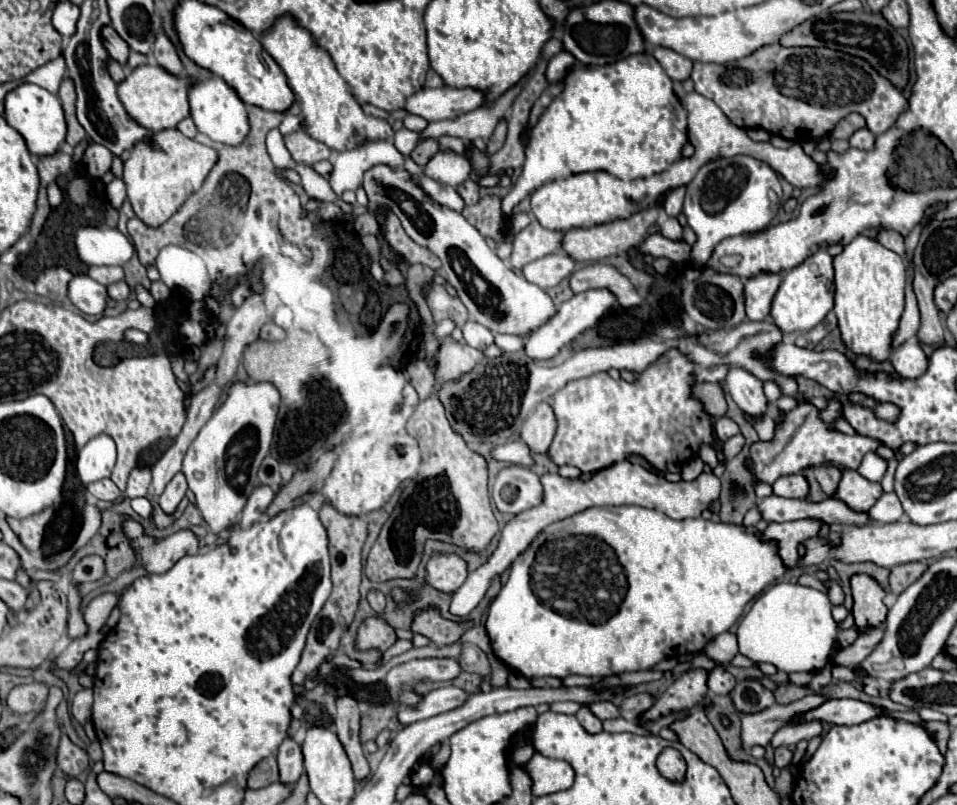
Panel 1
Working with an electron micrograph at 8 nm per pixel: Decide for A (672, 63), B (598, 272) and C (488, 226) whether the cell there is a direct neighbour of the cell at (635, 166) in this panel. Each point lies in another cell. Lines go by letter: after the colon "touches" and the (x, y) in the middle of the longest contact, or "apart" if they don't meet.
A: touches (660, 65)
B: apart
C: touches (502, 209)

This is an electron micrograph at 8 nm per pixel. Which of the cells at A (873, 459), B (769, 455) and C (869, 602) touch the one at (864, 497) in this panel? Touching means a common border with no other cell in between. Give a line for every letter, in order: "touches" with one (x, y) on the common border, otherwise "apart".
A: touches (865, 477)
B: touches (849, 468)
C: apart

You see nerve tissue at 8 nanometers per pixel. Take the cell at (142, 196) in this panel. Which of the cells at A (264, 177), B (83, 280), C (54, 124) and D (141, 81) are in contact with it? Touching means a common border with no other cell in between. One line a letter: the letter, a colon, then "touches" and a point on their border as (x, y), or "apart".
A: touches (183, 202)
B: apart
C: apart
D: touches (164, 129)

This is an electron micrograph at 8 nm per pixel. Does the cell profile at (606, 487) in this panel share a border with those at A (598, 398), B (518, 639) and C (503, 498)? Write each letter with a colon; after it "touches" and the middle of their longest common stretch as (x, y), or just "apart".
A: touches (606, 467)
B: touches (603, 505)
C: touches (537, 504)

